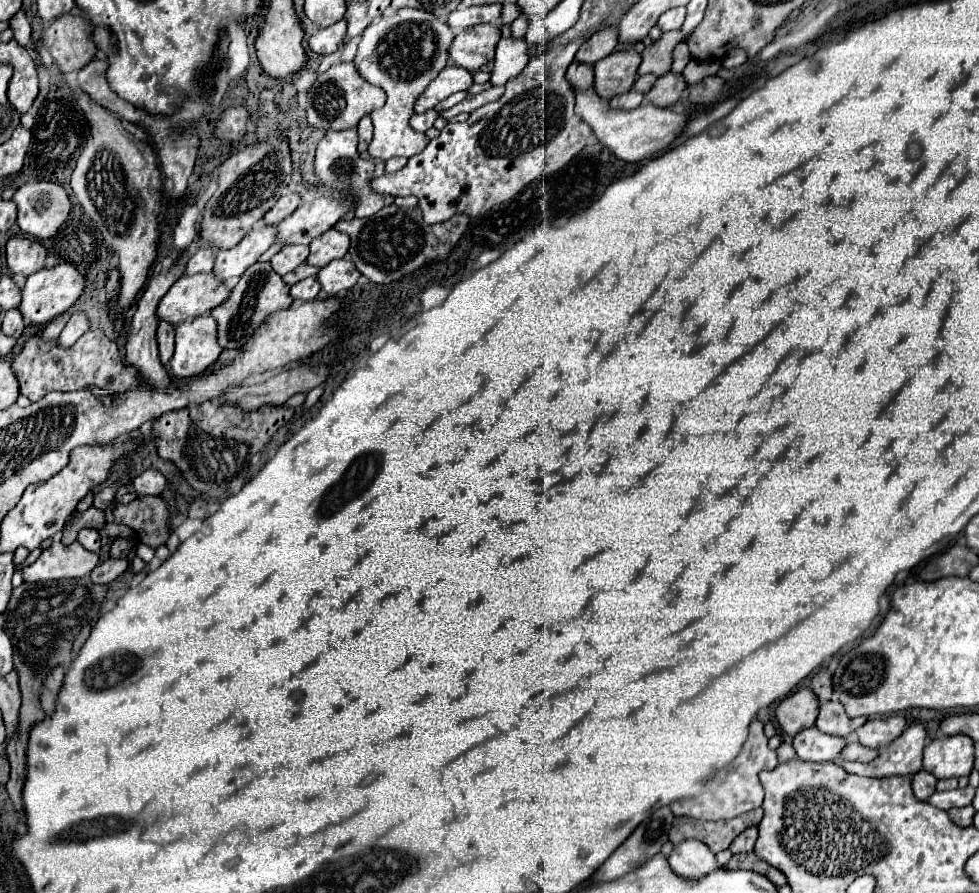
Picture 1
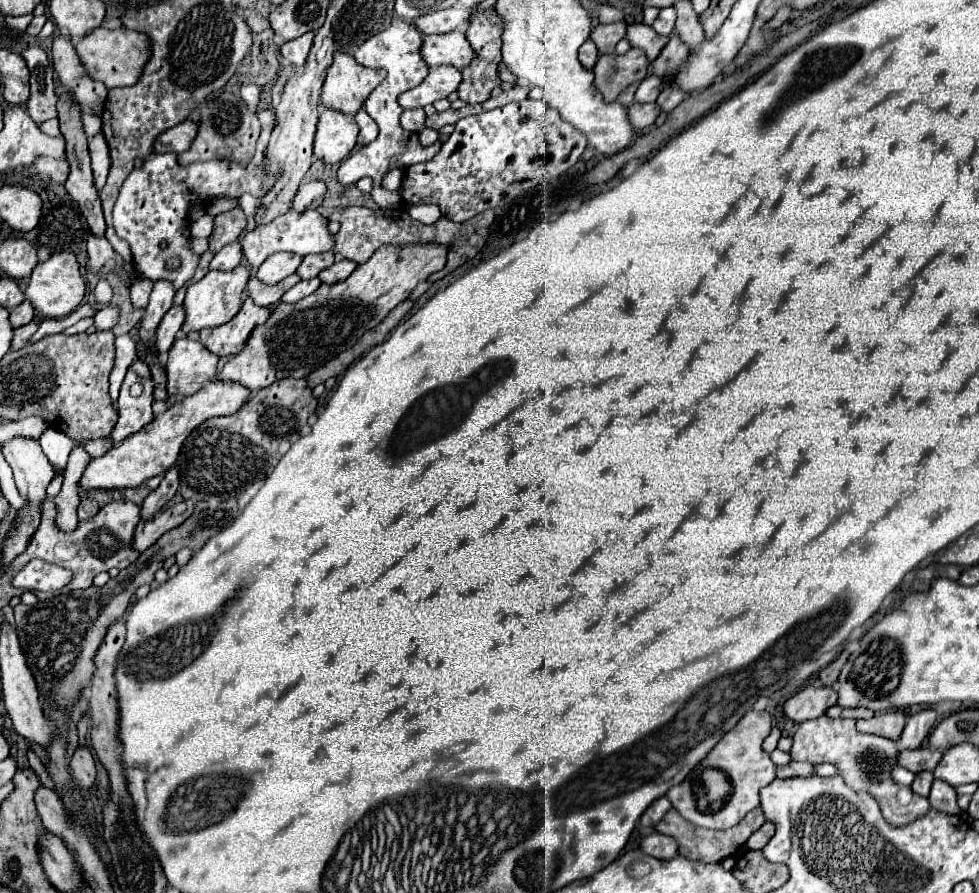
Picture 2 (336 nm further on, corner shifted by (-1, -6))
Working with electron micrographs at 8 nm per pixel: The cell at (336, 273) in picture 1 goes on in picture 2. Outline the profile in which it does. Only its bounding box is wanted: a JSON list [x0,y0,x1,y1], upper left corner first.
[319,259,357,285]

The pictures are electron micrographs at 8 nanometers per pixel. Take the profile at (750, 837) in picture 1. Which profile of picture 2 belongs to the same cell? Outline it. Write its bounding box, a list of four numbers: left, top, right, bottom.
[745,821,775,851]

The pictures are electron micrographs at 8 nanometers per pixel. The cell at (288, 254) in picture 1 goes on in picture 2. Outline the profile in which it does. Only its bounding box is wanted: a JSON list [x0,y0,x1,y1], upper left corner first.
[257,255,301,285]

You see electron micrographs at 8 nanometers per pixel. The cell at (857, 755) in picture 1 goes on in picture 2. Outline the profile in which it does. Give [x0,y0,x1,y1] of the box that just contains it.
[897,749,941,773]

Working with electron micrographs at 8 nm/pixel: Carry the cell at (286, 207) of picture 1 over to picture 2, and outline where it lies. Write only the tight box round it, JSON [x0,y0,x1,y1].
[293,181,325,211]

